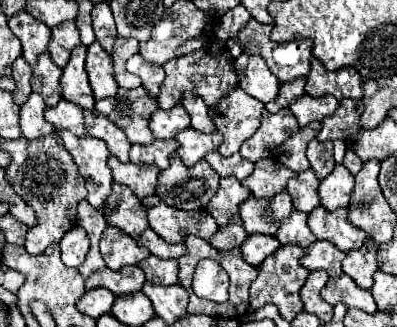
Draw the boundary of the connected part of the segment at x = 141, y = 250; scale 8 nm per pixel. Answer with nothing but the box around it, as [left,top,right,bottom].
[100,227,150,271]

